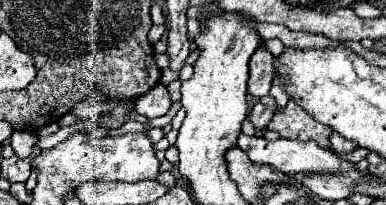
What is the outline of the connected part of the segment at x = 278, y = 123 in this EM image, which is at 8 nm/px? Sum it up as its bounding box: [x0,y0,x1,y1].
[261,97,333,149]

